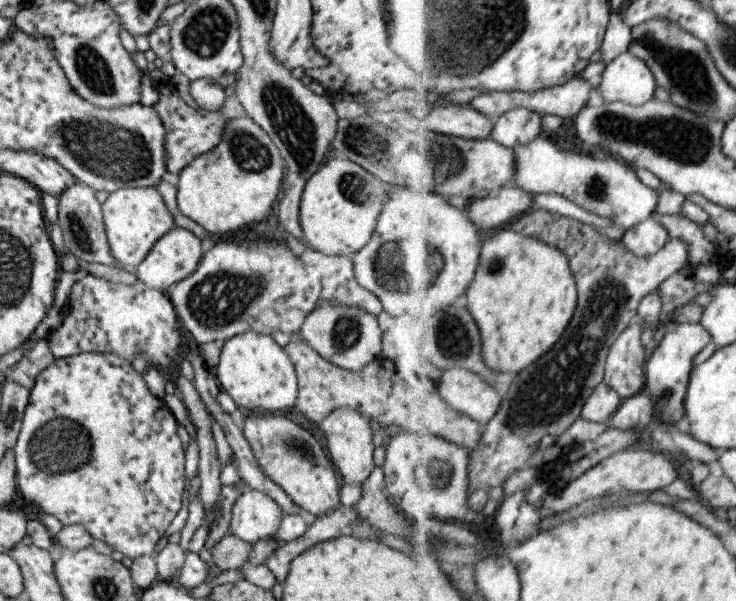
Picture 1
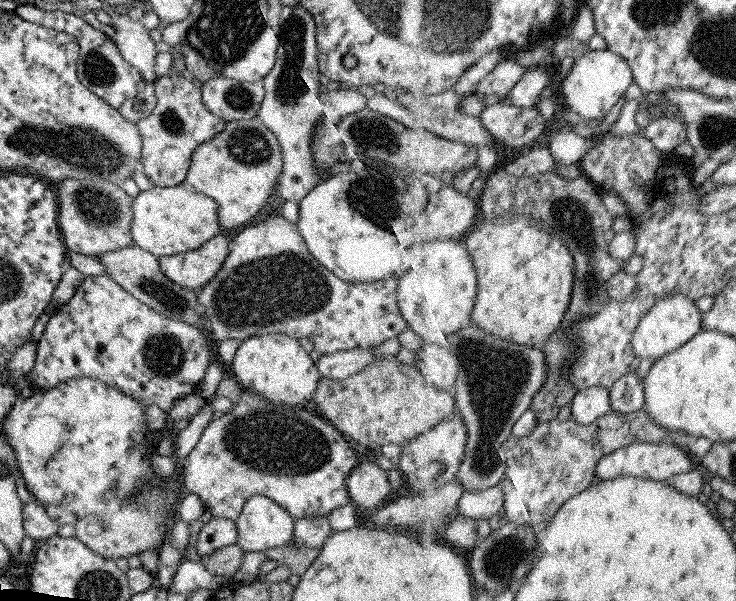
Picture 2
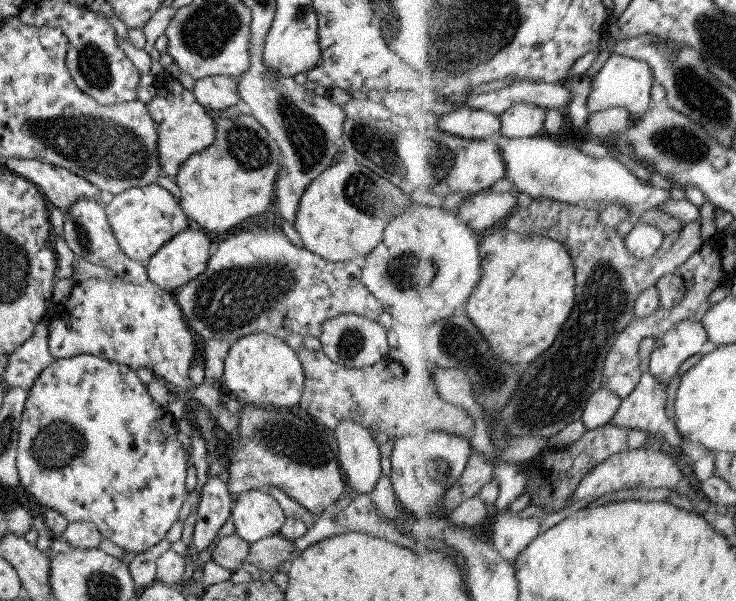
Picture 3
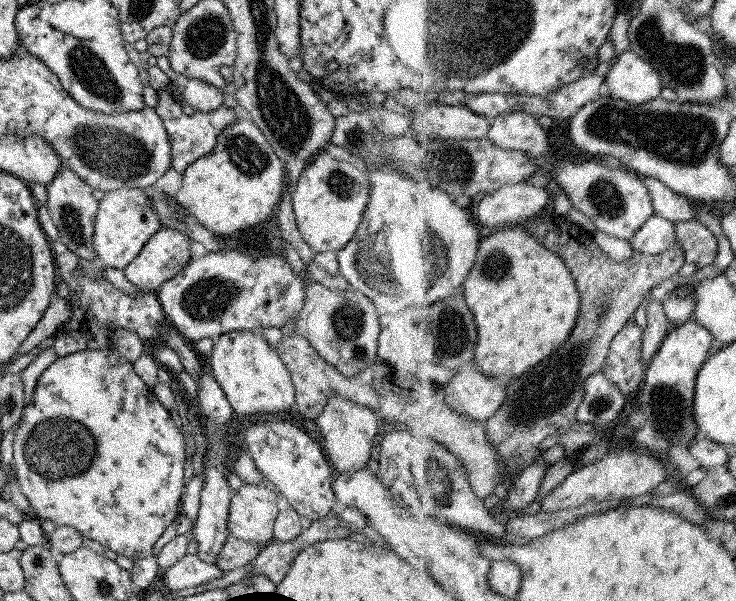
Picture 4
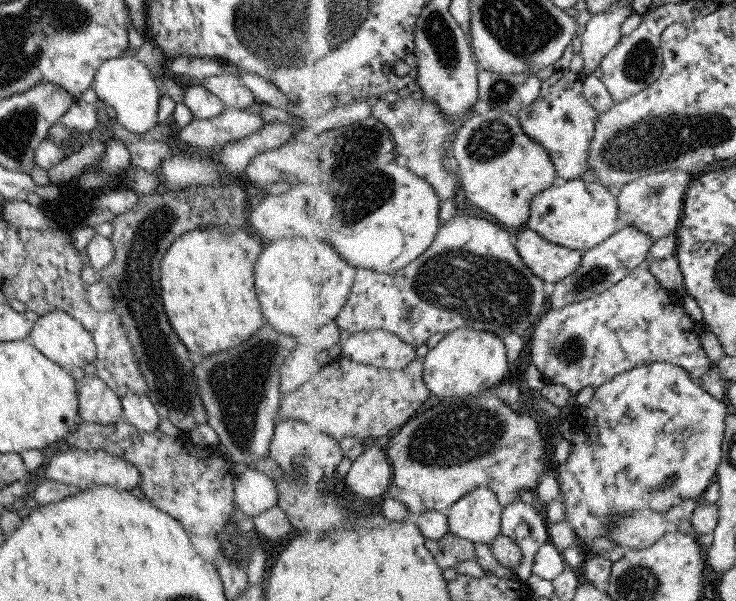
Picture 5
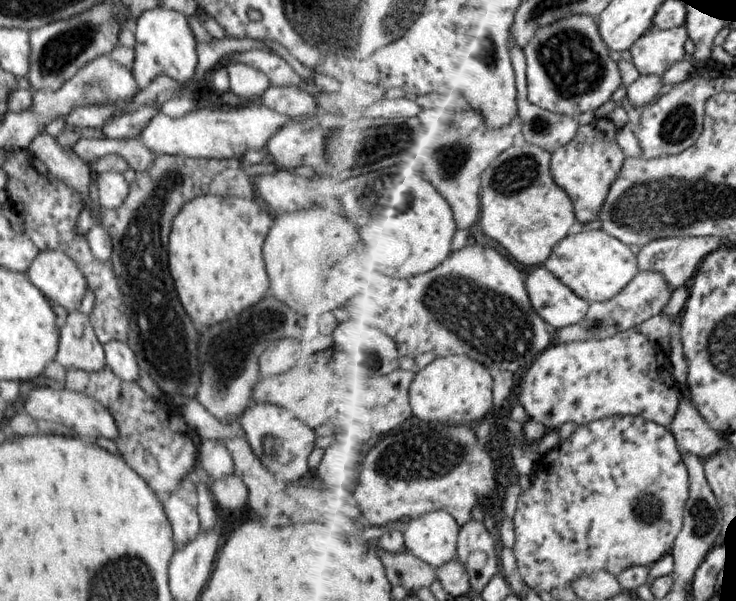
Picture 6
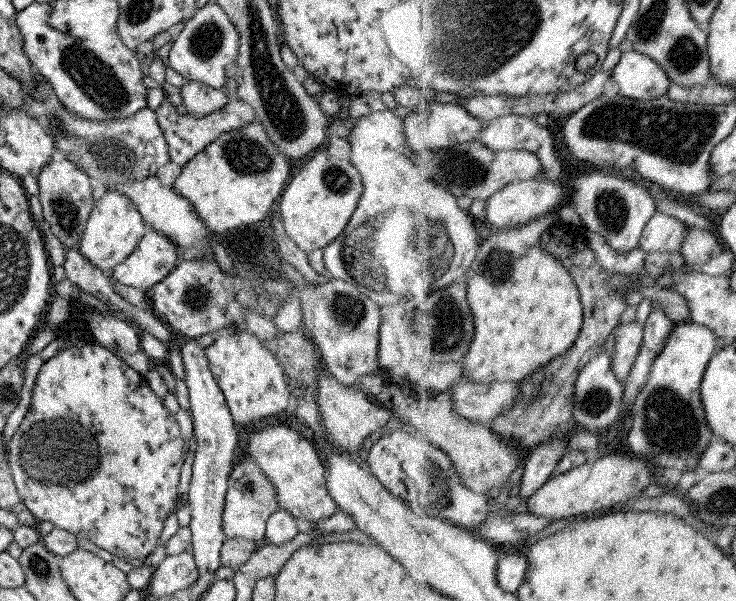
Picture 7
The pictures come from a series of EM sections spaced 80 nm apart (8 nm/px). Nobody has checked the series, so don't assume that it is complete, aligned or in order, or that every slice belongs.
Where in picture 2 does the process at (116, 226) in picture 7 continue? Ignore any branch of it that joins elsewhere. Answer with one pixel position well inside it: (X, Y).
(166, 221)

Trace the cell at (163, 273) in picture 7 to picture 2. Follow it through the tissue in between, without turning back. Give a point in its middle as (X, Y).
(191, 270)

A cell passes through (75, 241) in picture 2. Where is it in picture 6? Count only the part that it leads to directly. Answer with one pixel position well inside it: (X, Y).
(677, 259)

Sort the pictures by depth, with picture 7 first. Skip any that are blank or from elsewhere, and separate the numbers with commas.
7, 4, 1, 3, 6, 5, 2

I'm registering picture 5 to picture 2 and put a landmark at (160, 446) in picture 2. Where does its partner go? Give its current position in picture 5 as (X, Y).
(579, 438)

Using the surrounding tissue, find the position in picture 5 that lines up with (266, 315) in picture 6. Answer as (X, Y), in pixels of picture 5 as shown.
(270, 339)

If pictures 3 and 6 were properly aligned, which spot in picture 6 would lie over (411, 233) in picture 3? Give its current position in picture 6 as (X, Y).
(339, 221)

